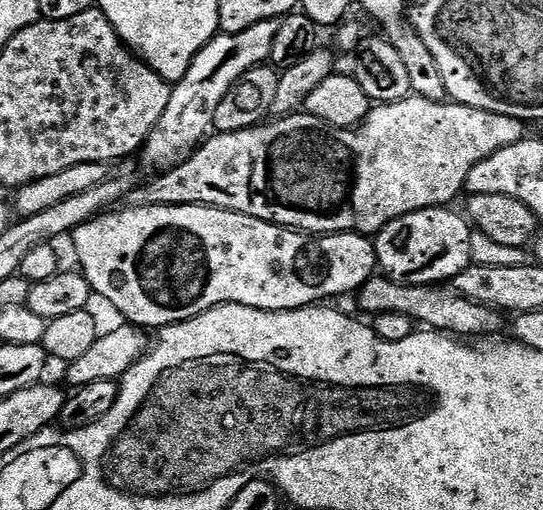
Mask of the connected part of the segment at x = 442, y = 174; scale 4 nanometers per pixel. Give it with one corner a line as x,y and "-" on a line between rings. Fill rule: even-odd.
416,95
403,98
402,101
386,101
377,103
370,108
369,114
360,125
352,129
340,129
334,125
329,125
323,119
304,111
291,113
287,117
273,117
266,120
254,129
244,129
234,133
214,132
212,136
201,142
181,164
174,169
164,170
154,181
149,181
146,185
138,184
129,194
124,197
124,204
131,209
139,207
159,207
160,205
213,205
217,209
230,209
243,215
258,217
264,221
271,221
274,225
284,225
286,229
295,229
302,233
314,235
324,235
327,233
359,233
362,235
376,235
380,233
382,227
399,219
408,213
414,213
420,209
436,209
448,206
449,201
456,199
465,189
465,180
475,167
475,163
483,163
495,151
503,147
511,147
515,143
526,140
526,122
515,119
511,115
499,115
495,111
483,111
475,107
467,107
456,103
446,103
445,101
432,101
423,99

